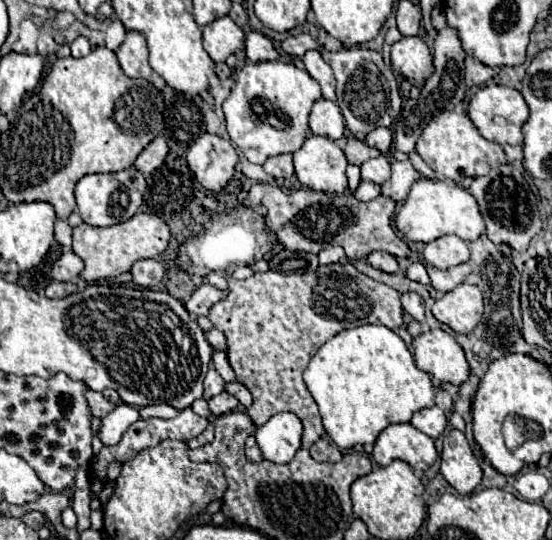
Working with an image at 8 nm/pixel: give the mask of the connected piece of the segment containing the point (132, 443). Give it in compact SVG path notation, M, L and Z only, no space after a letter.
M190 407L188 409L182 409L174 419L158 419L158 417L150 417L150 419L138 419L136 423L132 423L128 427L128 431L122 435L120 443L116 445L104 445L98 455L94 457L94 461L90 463L90 471L88 471L88 479L90 483L94 479L106 483L106 469L112 461L118 461L118 463L126 463L126 461L132 461L142 449L150 449L154 445L158 445L160 441L164 439L180 439L180 441L190 441L192 437L198 437L208 425L208 419L196 415Z

